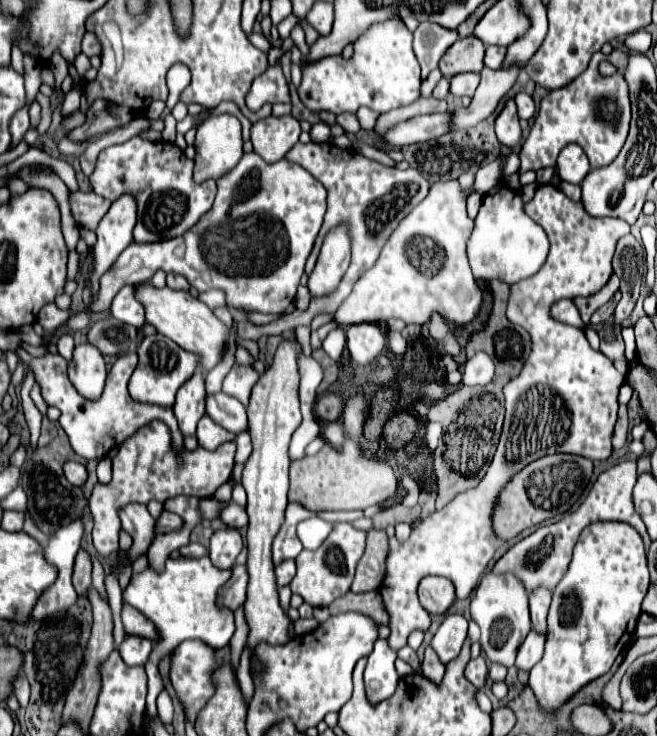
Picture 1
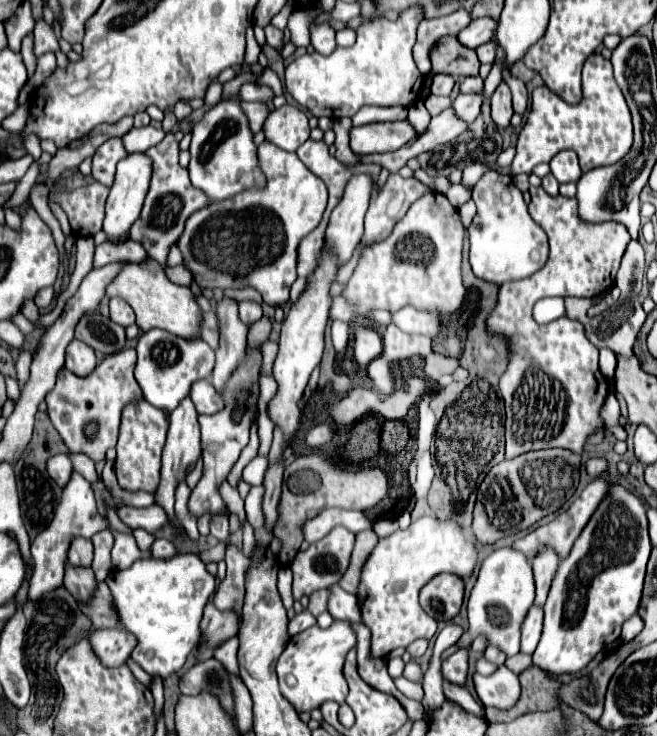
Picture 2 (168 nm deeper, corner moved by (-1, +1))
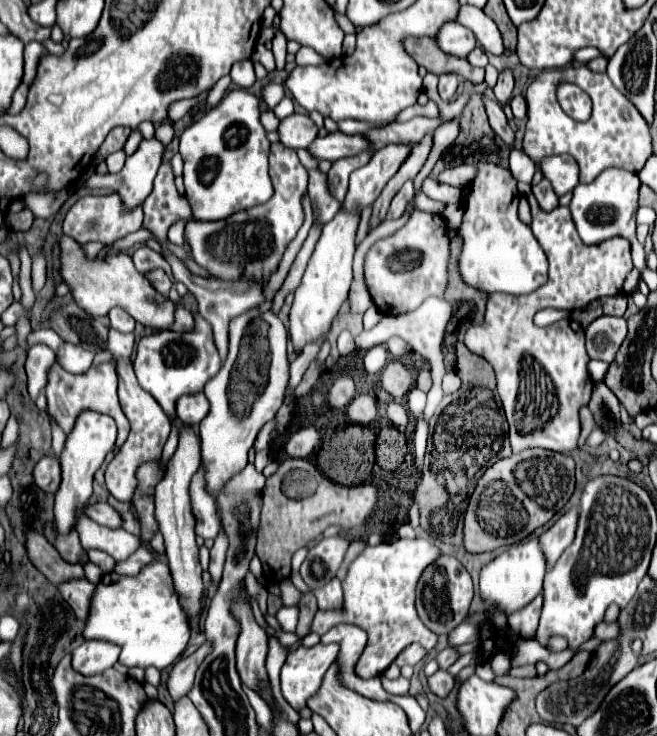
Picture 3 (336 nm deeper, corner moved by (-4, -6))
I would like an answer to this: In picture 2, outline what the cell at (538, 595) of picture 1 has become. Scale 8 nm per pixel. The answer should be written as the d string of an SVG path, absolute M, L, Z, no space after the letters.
M545 546L541 548L541 552L537 552L537 556L533 556L531 564L533 564L533 574L535 574L535 586L537 586L535 604L543 606L547 592L551 588L553 574L557 572L557 566L559 566L559 556L553 552L553 548Z

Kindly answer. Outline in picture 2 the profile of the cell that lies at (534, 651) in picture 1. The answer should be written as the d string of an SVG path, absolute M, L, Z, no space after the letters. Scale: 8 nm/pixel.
M535 604L529 608L523 624L521 624L521 652L533 654L543 630L543 608L537 608Z

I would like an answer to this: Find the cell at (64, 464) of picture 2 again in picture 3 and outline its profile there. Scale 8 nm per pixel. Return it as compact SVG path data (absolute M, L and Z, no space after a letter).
M48 455L44 459L40 459L36 463L36 471L34 471L34 481L40 489L48 491L48 493L56 493L60 483L62 483L62 469L60 469L60 461L54 455Z

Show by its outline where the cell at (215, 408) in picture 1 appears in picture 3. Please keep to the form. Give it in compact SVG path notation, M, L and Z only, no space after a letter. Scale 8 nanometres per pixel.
M192 393L192 395L182 395L176 403L176 413L182 423L190 423L196 427L210 411L210 403L204 397L204 393Z

